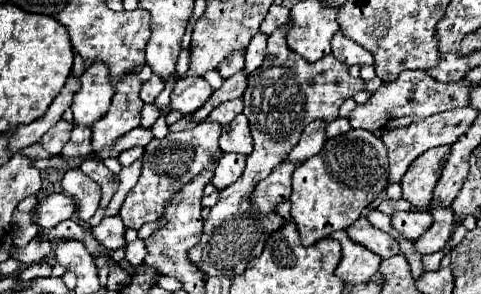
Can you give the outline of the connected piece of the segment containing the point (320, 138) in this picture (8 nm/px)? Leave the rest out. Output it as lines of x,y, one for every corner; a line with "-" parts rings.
324,120
310,122
304,128
298,146
288,154
286,160
290,160
290,162
304,162
310,156
318,154
322,150
324,142
326,142
326,126
328,126
328,122
324,122

